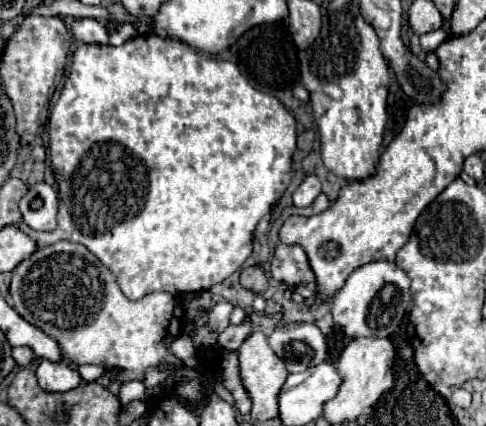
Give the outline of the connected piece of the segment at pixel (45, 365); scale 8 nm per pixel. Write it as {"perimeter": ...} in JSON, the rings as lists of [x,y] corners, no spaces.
{"perimeter":[[[43,359],[37,367],[37,379],[39,379],[39,387],[45,391],[53,391],[53,393],[63,393],[63,391],[71,391],[81,383],[79,373],[69,367],[65,361],[53,363],[49,359]]]}

